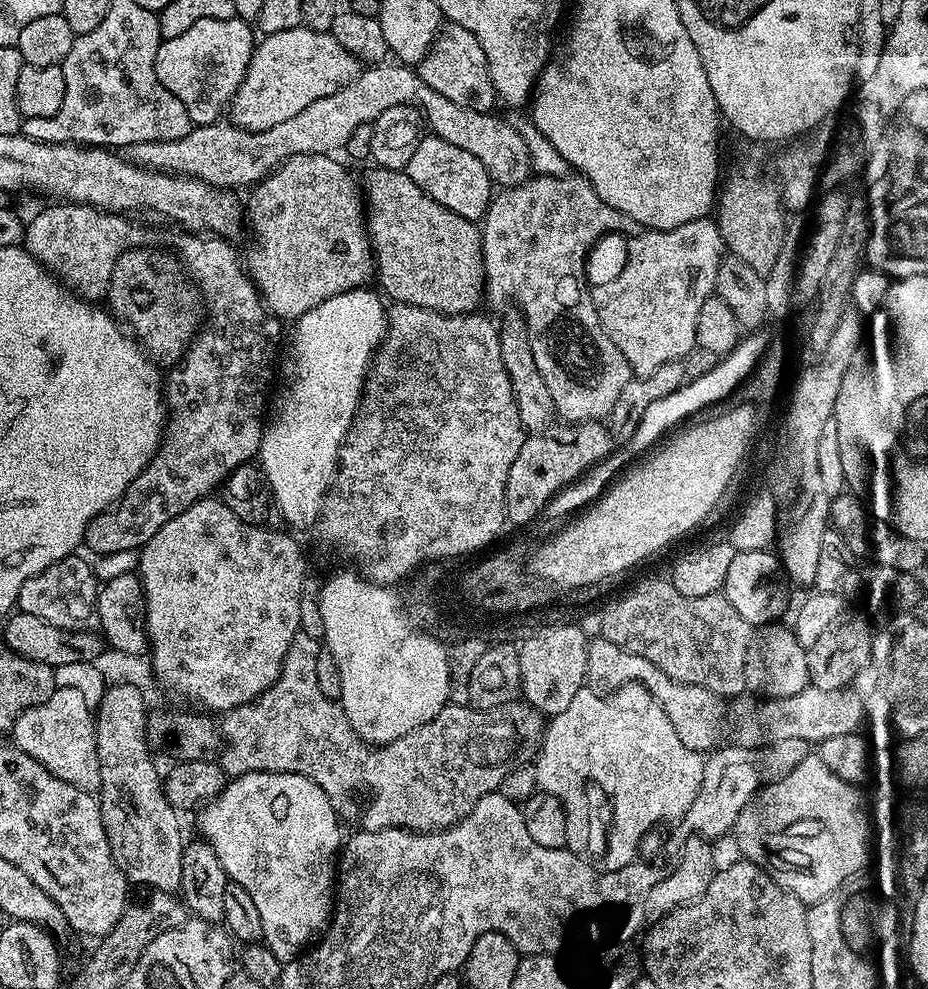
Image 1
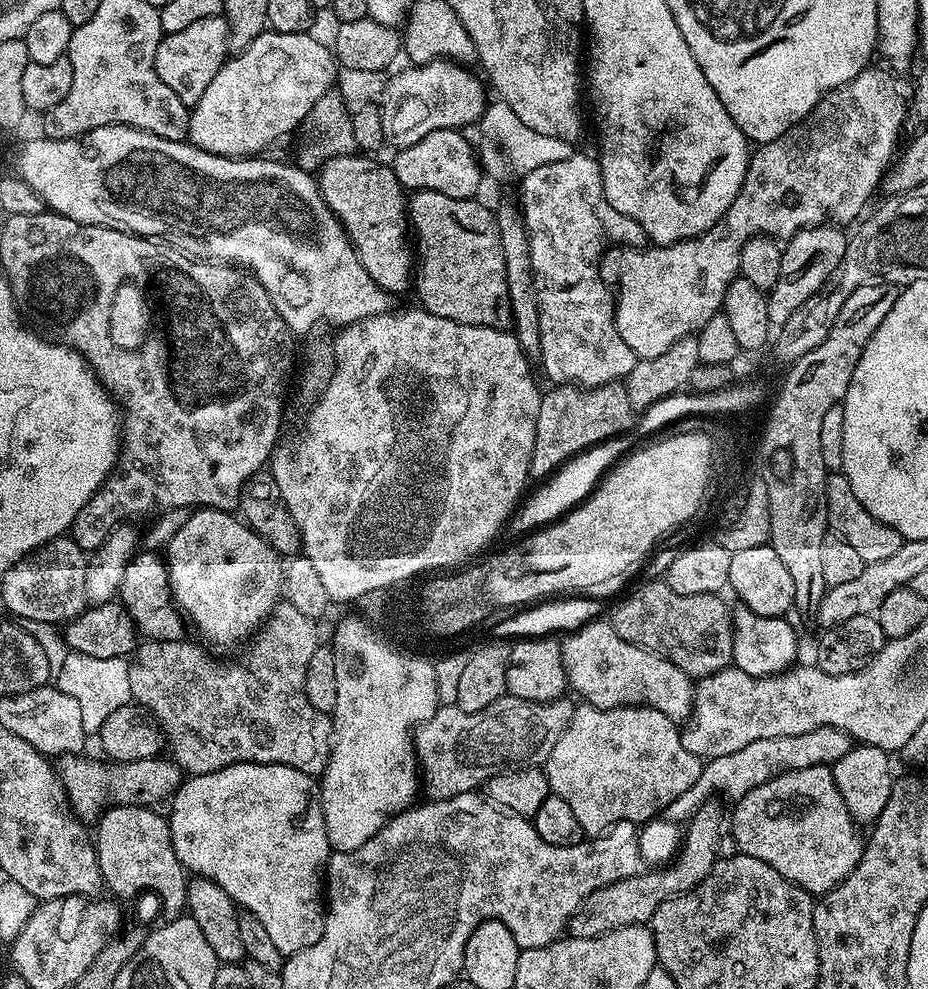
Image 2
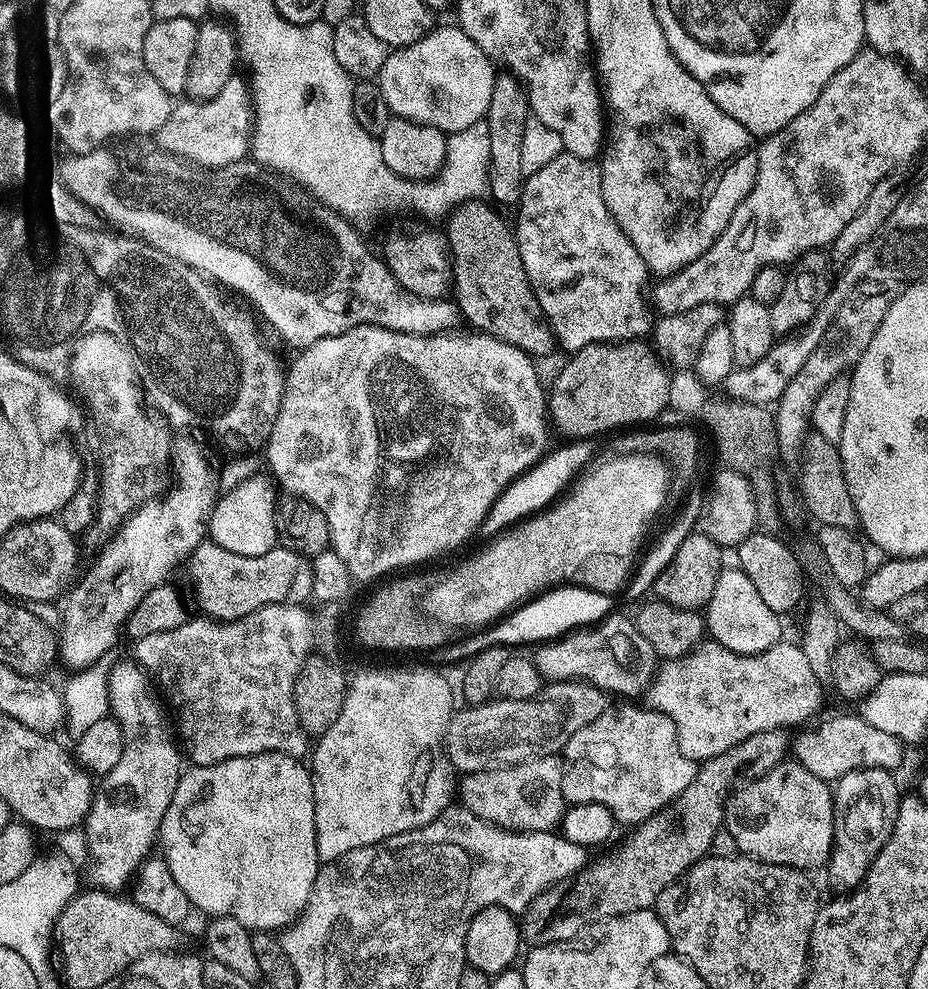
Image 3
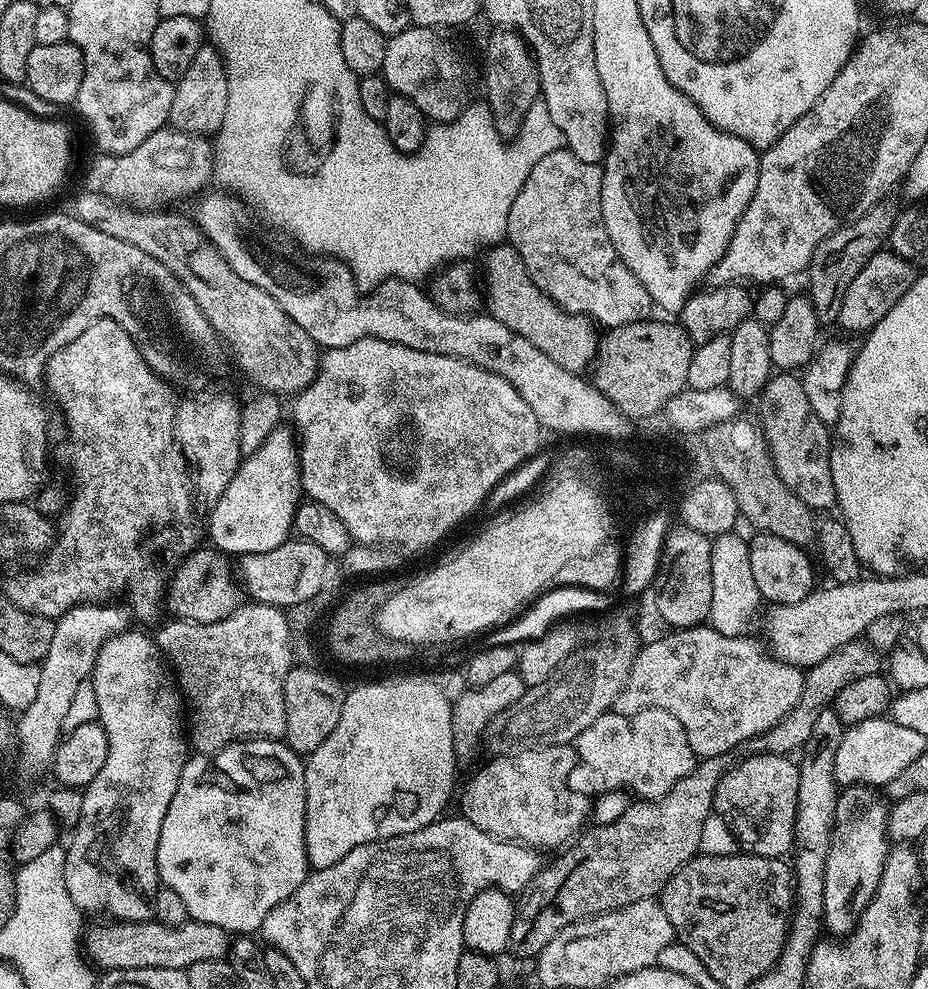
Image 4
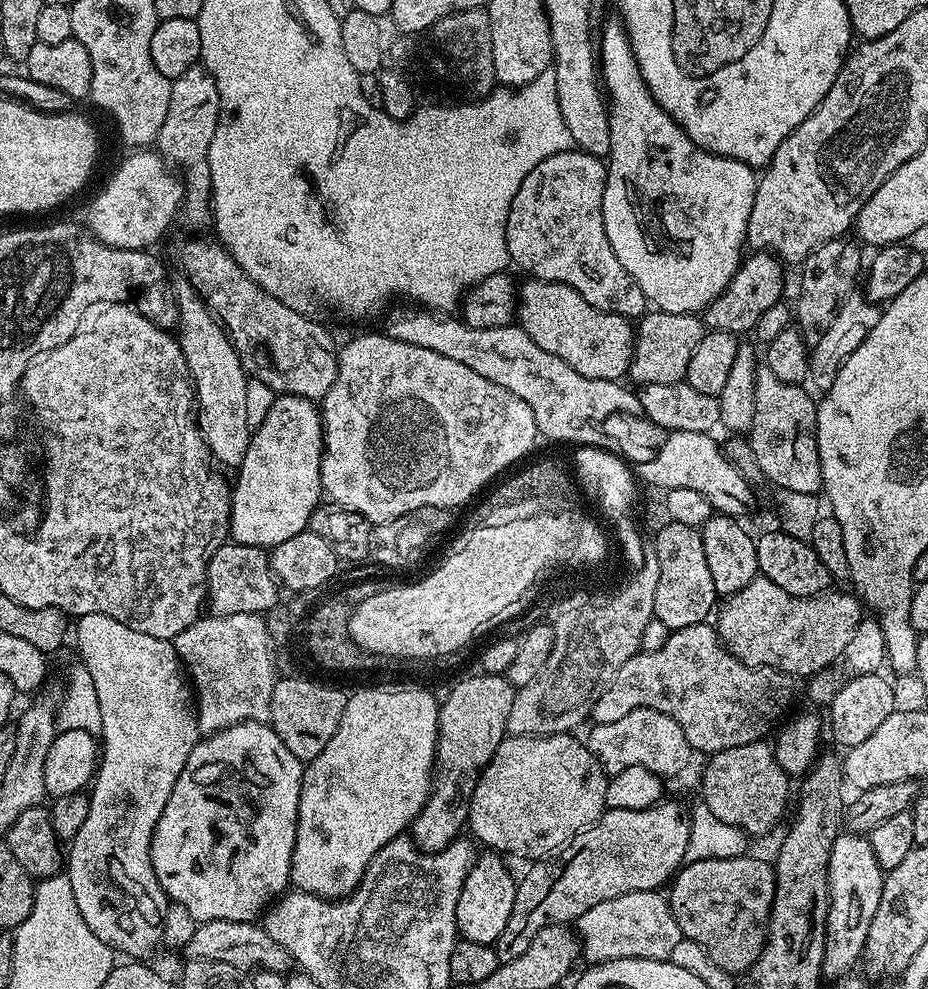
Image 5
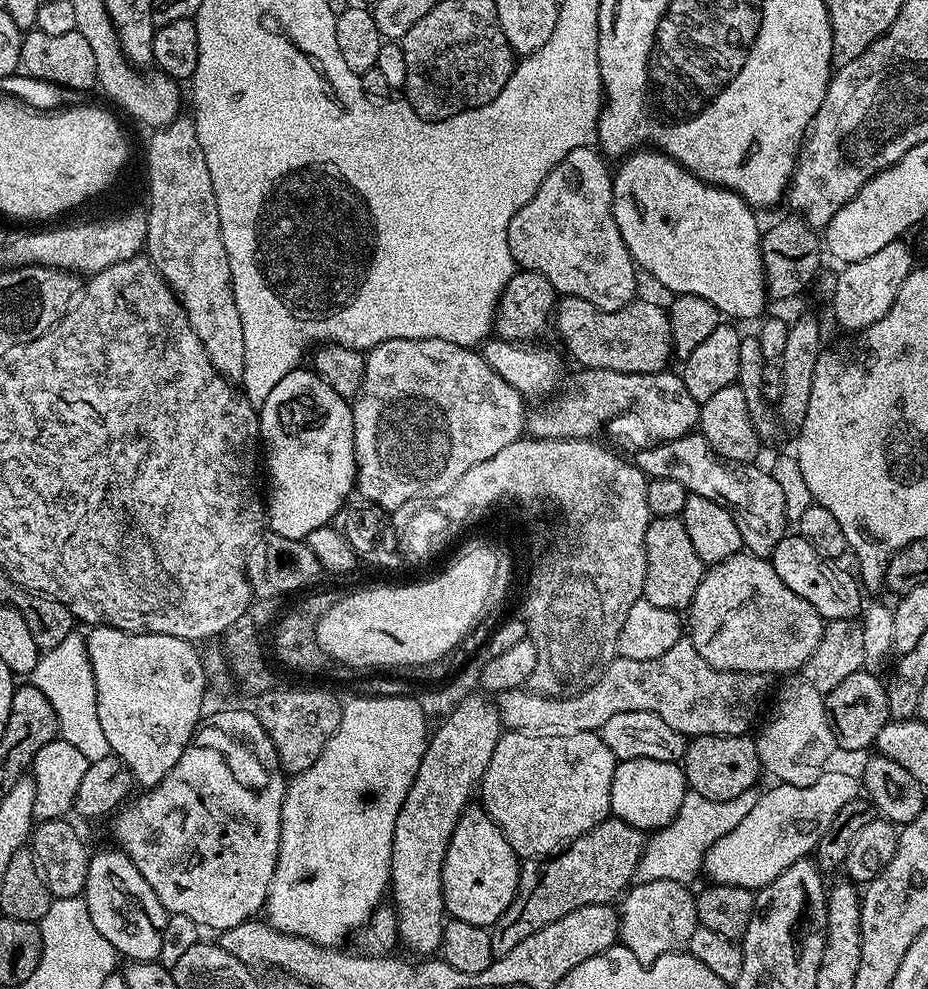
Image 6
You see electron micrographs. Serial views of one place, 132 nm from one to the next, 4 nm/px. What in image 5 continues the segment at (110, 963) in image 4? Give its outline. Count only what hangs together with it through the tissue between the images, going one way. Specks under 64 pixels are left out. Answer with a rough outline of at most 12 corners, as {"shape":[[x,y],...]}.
{"shape":[[250,920],[197,923],[188,960],[287,973],[292,956]]}

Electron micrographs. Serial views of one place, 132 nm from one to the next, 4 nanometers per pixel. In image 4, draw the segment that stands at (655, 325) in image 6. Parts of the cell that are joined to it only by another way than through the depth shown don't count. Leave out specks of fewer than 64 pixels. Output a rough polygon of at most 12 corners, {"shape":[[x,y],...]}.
{"shape":[[518,250],[484,254],[487,315],[562,370],[596,357],[597,325],[538,290]]}

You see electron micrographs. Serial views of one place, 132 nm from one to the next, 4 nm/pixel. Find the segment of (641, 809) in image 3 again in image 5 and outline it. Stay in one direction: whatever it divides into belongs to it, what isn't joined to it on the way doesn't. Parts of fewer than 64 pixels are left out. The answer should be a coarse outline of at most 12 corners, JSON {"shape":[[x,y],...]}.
{"shape":[[658,710],[592,724],[588,749],[608,774],[669,778],[694,759],[682,726]]}

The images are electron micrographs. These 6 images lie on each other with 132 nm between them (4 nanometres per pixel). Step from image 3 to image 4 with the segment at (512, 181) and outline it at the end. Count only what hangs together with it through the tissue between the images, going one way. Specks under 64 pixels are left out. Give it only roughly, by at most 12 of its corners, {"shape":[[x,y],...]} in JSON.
{"shape":[[496,34],[484,52],[484,96],[505,142],[541,99],[527,45]]}

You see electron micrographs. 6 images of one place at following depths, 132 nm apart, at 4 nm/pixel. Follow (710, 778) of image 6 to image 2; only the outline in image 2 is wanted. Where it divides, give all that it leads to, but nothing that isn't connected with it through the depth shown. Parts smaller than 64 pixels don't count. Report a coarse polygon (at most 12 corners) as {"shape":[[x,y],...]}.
{"shape":[[827,764],[735,801],[745,856],[813,894],[858,866],[861,829]]}

